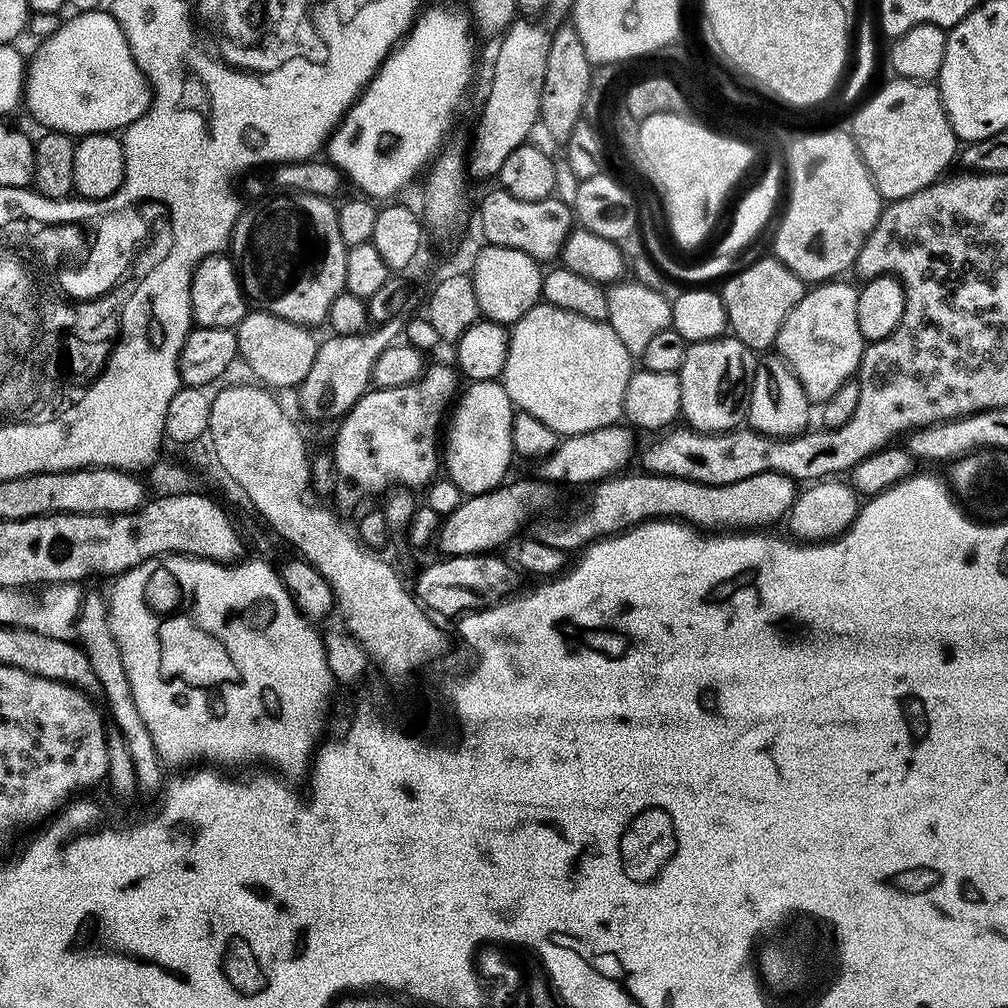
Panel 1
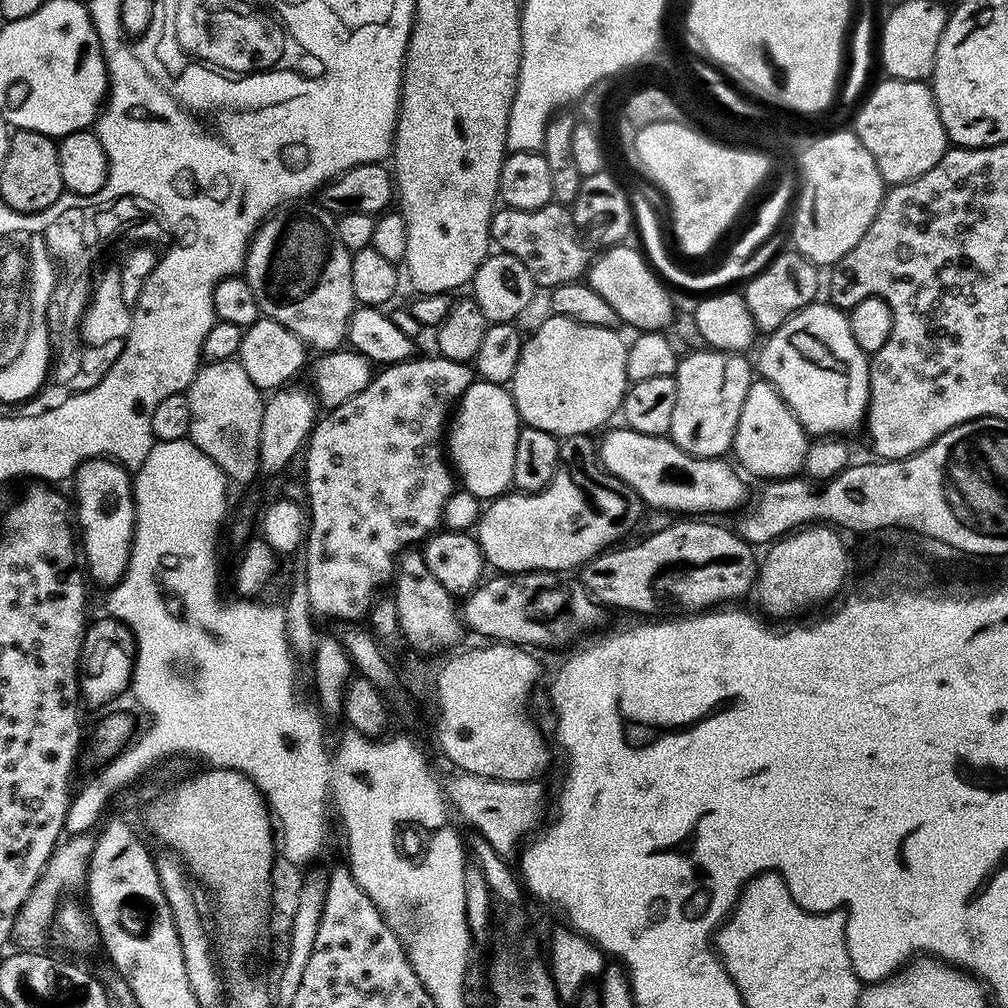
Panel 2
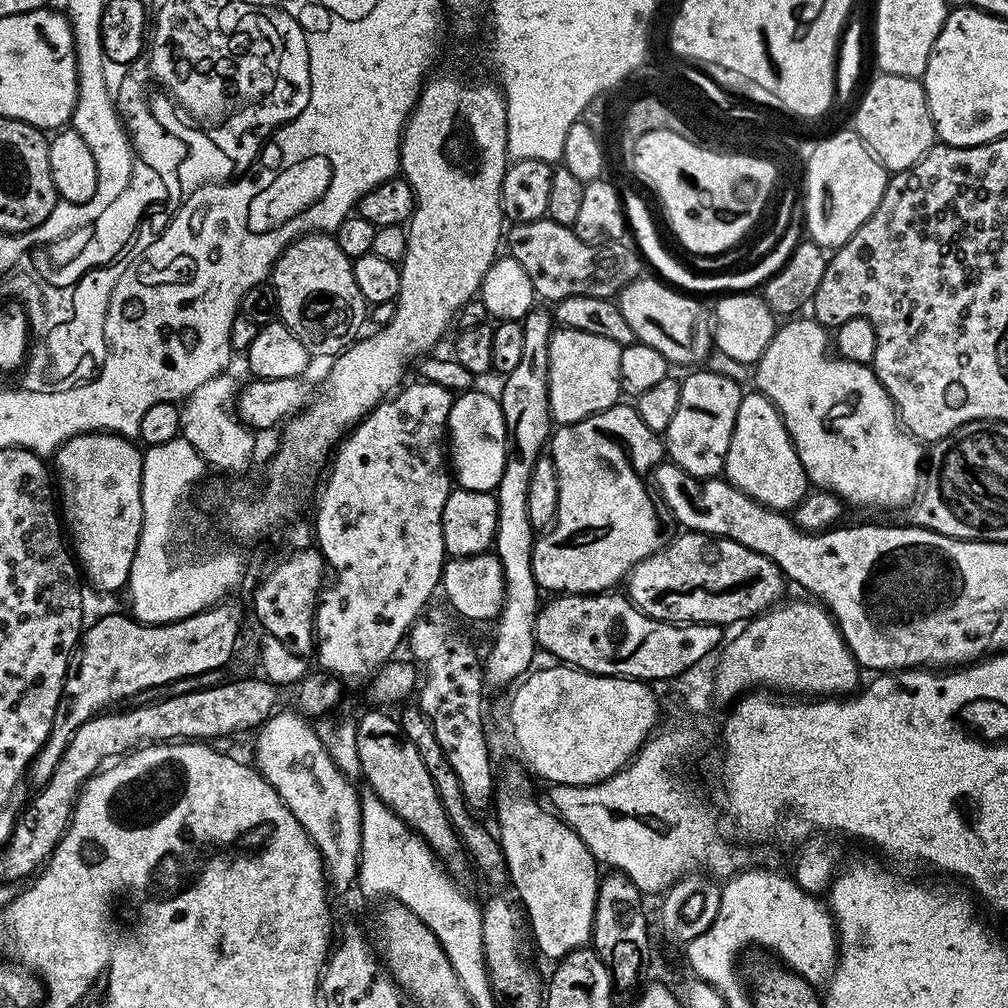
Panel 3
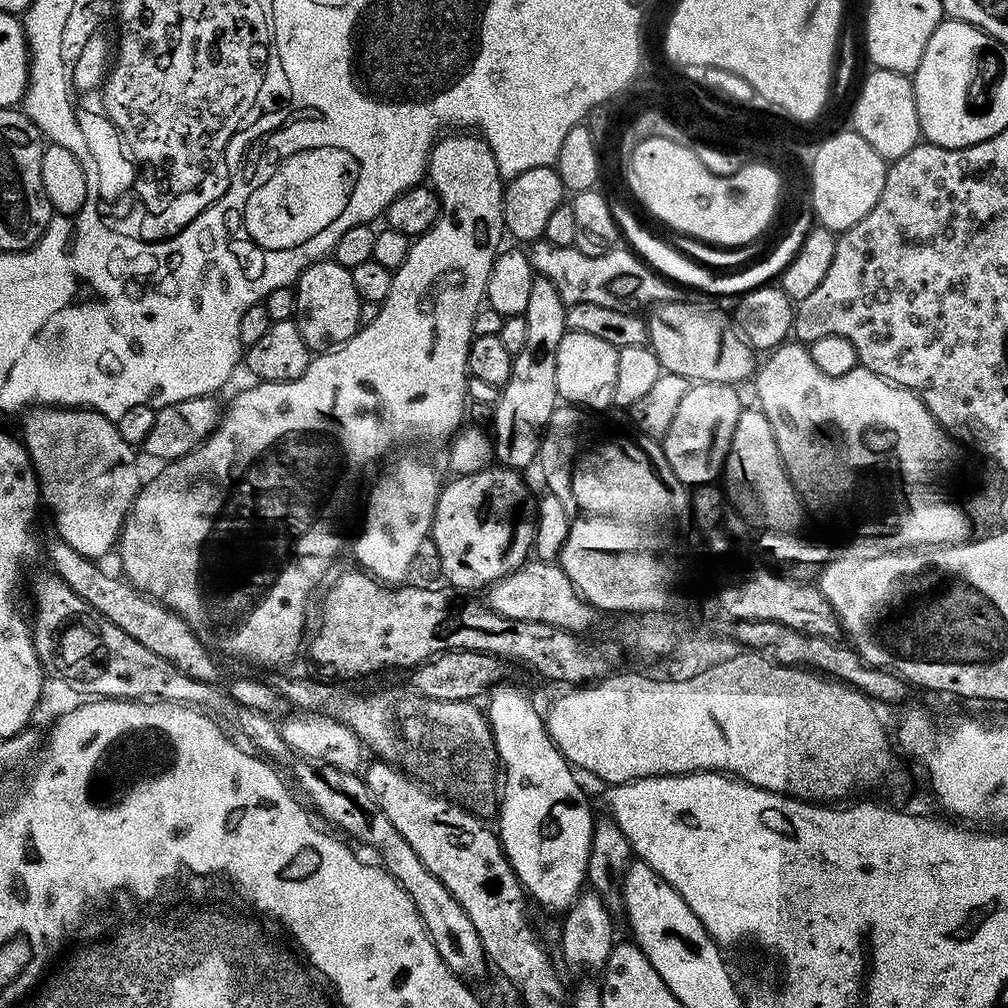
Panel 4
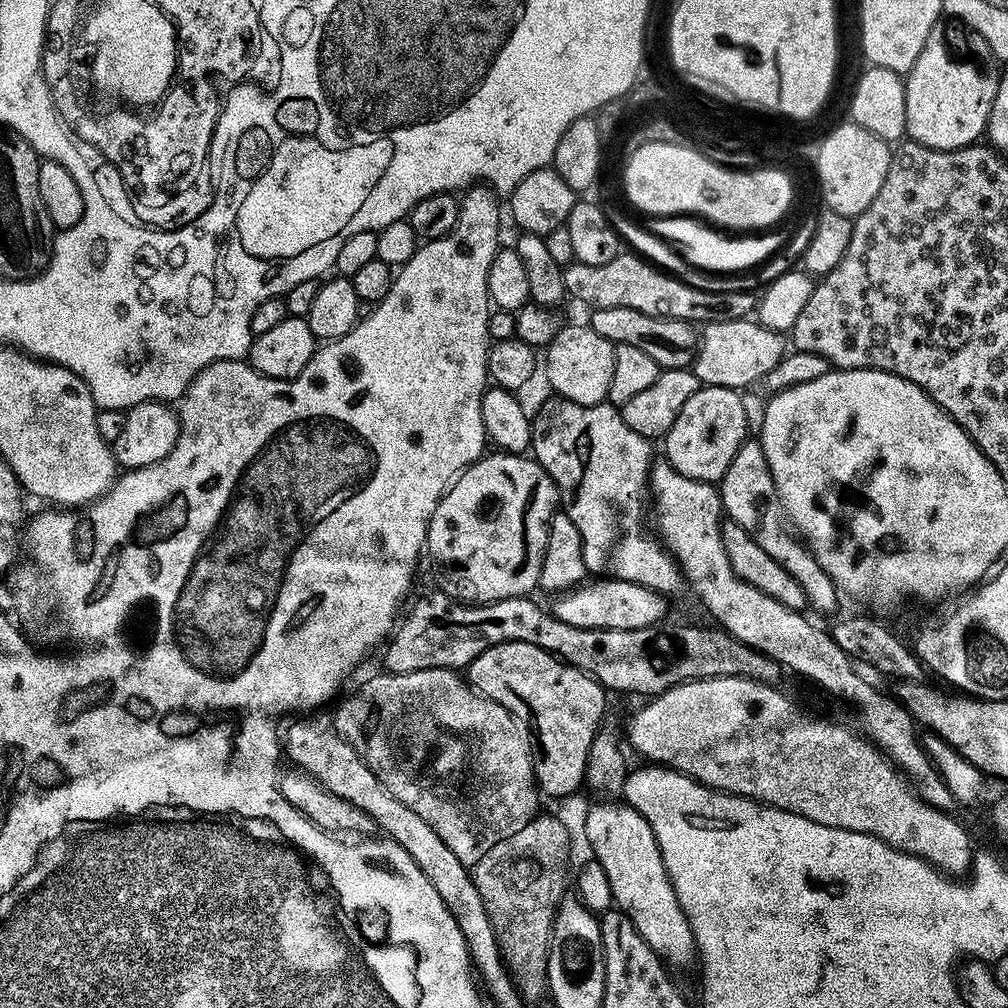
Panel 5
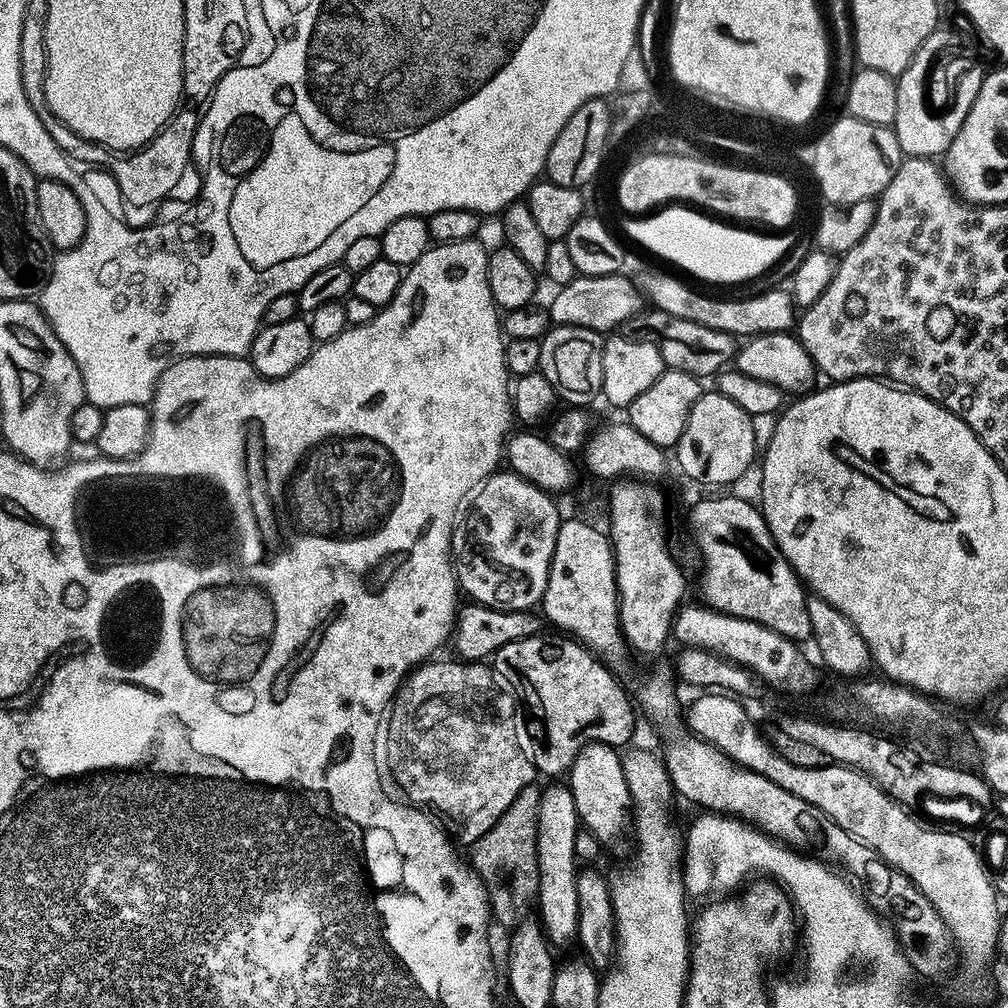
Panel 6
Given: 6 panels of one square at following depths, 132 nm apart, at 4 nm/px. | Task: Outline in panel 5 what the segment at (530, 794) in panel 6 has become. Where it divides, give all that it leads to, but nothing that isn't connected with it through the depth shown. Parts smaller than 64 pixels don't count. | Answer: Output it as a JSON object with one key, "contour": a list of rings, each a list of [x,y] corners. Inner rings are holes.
{"contour":[[[542,812],[526,826],[486,850],[470,872],[482,895],[500,957],[528,1006],[537,1005],[547,995],[550,930],[556,909],[567,893],[566,884],[570,882],[570,872],[568,876],[566,870],[569,852],[570,832],[567,826],[558,817]],[[534,860],[538,870],[531,878],[526,878],[525,872],[518,870],[518,865]]]}

